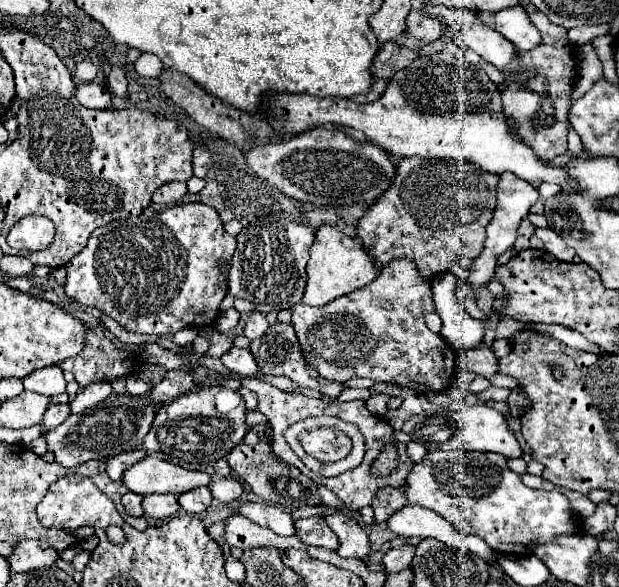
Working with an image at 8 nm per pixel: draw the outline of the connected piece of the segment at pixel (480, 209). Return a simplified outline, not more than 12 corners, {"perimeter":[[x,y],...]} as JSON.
{"perimeter":[[401,158],[357,238],[421,278],[477,258],[499,176]]}

